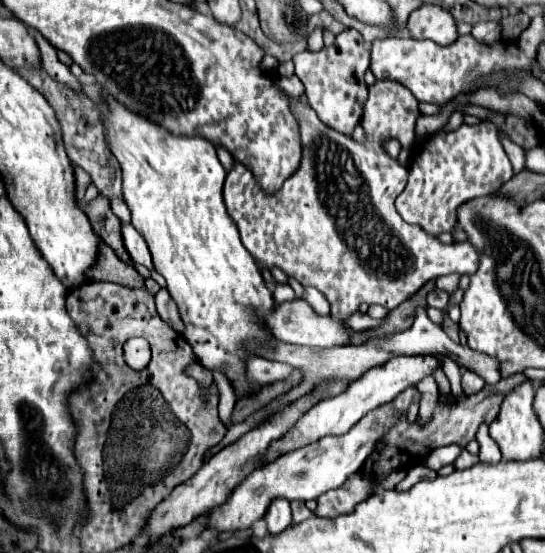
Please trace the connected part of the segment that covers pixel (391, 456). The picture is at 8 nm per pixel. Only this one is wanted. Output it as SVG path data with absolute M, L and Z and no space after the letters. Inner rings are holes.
M516 373L516 375L510 375L502 381L498 381L496 385L484 385L482 391L478 391L476 395L468 395L464 399L450 399L446 403L436 403L434 407L434 413L430 417L430 421L426 423L418 423L418 419L414 423L408 421L408 409L412 403L420 403L422 395L420 391L410 385L408 389L404 389L402 393L398 393L392 401L394 409L400 413L398 421L380 437L380 441L376 443L376 449L368 455L368 459L364 461L360 473L372 483L372 491L380 491L382 489L382 481L392 473L392 471L398 471L398 469L412 469L414 465L418 465L420 461L424 461L430 451L434 451L436 447L442 447L442 445L450 445L450 443L456 443L460 447L466 447L468 441L474 439L476 431L478 431L478 425L484 423L484 421L492 421L500 409L500 403L504 399L504 393L508 393L516 383L522 383L526 377L522 373Z

